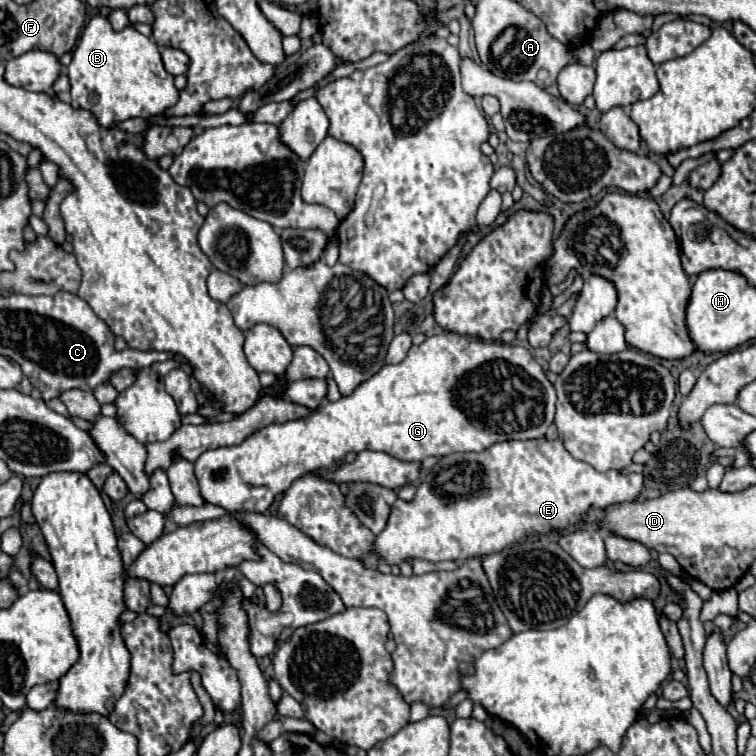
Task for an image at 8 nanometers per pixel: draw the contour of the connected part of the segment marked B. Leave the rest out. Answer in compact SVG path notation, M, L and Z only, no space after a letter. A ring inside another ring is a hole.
M96 14L90 18L68 66L72 106L90 110L102 128L128 118L148 118L162 114L178 100L174 76L164 70L156 42L140 34L134 26L116 32L110 22Z

